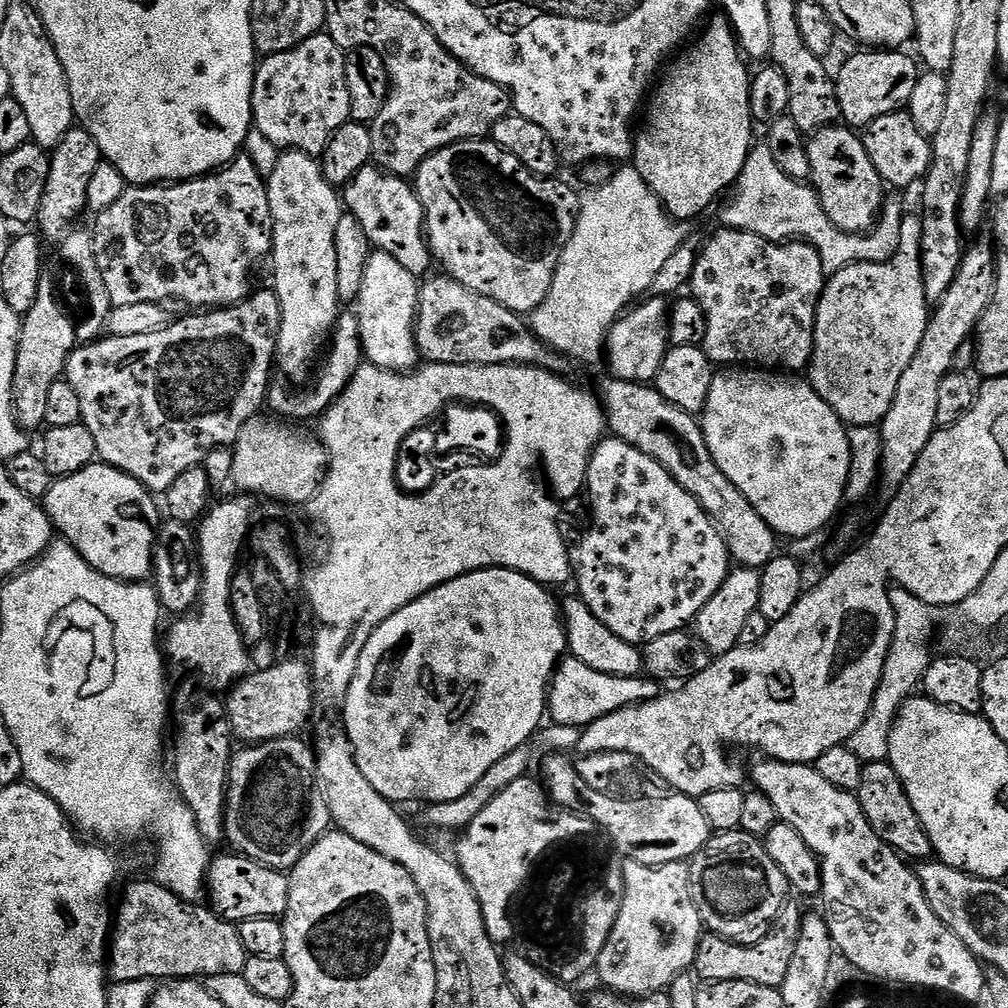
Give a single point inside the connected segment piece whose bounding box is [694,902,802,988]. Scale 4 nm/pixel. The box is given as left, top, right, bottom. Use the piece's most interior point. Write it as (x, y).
(764, 963)

